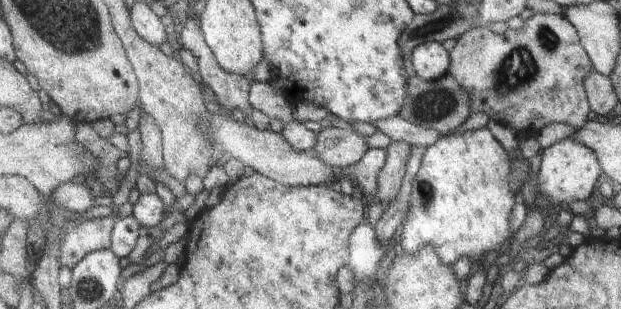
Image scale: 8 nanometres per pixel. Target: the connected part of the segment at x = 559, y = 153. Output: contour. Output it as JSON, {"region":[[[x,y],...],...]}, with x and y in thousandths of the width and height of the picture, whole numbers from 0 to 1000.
{"region":[[[918,440],[874,485],[863,570],[866,621],[892,670],[915,667],[926,650],[945,647],[957,599],[965,592],[960,579],[966,563],[965,524],[952,482]]]}

